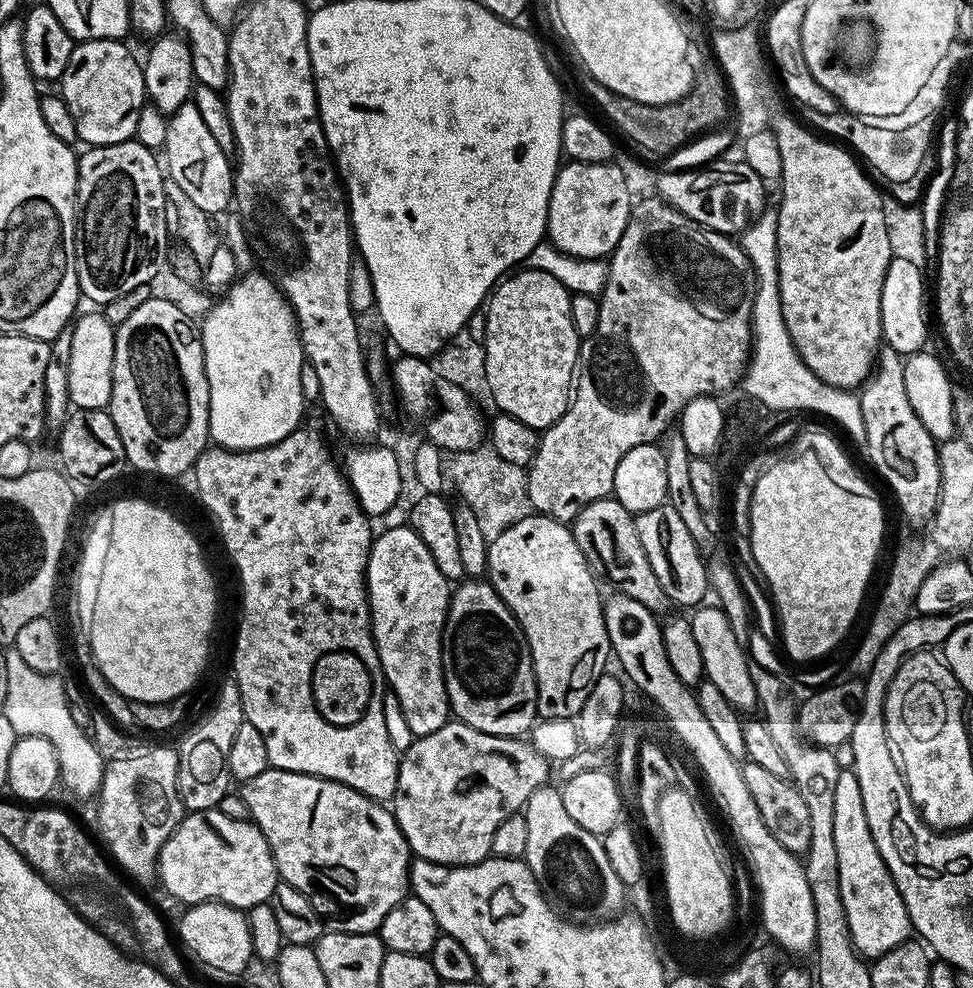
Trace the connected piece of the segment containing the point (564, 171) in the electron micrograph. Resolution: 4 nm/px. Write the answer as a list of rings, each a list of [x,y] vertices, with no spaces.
[[[616,162],[565,163],[556,173],[550,194],[547,239],[558,250],[578,258],[598,260],[611,257],[632,217],[633,207],[628,180]]]

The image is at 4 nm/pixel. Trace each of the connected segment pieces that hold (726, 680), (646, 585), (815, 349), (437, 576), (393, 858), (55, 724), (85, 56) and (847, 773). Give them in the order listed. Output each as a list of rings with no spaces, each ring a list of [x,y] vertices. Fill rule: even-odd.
[[[708,602],[703,606],[697,607],[691,613],[692,633],[694,642],[698,642],[698,650],[702,650],[702,666],[707,680],[714,682],[718,690],[722,690],[722,695],[726,702],[730,702],[741,713],[748,712],[757,707],[756,691],[754,682],[750,678],[748,669],[749,653],[744,653],[745,645],[738,639],[734,638],[734,630],[730,626],[730,618],[715,603]]]
[[[615,497],[596,499],[576,515],[571,530],[581,550],[585,553],[589,553],[591,548],[594,550],[617,593],[642,603],[654,613],[662,612],[662,602],[667,601],[667,596],[650,567],[650,560],[646,557],[646,550],[638,537],[636,519],[632,512],[618,503]]]
[[[775,115],[771,121],[770,130],[778,141],[778,150],[781,151],[782,157],[783,174],[780,179],[782,200],[780,208],[777,207],[775,213],[776,233],[778,234],[778,242],[776,243],[778,250],[778,286],[780,287],[782,316],[786,322],[786,328],[790,330],[790,338],[800,352],[802,362],[806,362],[809,370],[818,378],[822,378],[822,382],[826,382],[832,388],[859,389],[864,381],[871,376],[878,349],[882,344],[884,334],[882,330],[882,282],[886,282],[886,270],[894,258],[890,250],[890,234],[886,230],[886,218],[882,210],[883,195],[881,191],[878,192],[871,180],[862,172],[854,160],[855,155],[851,151],[848,153],[844,149],[814,136],[788,116]]]
[[[411,526],[388,528],[377,535],[368,552],[368,565],[364,583],[368,586],[368,614],[372,626],[372,642],[380,659],[380,668],[384,671],[387,687],[396,695],[406,714],[406,723],[410,726],[413,737],[434,734],[443,724],[449,723],[450,709],[444,667],[442,666],[442,638],[444,623],[448,613],[448,604],[452,601],[453,589],[450,582],[438,570],[426,542],[418,538]]]
[[[271,766],[262,774],[243,781],[241,788],[244,789],[239,789],[238,794],[246,802],[252,823],[260,827],[266,842],[270,846],[279,879],[300,891],[311,902],[316,913],[320,915],[320,919],[326,922],[327,927],[331,931],[349,932],[350,934],[358,934],[359,932],[375,933],[383,925],[383,920],[390,914],[390,910],[394,910],[409,895],[410,853],[408,851],[408,843],[398,826],[396,814],[391,807],[385,806],[379,800],[372,800],[368,796],[363,796],[361,792],[346,786],[342,782],[334,782],[321,776],[311,776],[310,774],[291,772],[290,770],[282,770]]]
[[[15,650],[5,651],[2,658],[6,662],[6,698],[2,701],[2,715],[10,718],[17,737],[37,736],[46,738],[58,754],[60,784],[68,787],[76,796],[97,793],[104,777],[105,760],[98,754],[94,742],[84,733],[76,721],[73,705],[68,704],[68,692],[56,674],[34,670]]]
[[[118,40],[79,41],[58,81],[59,95],[73,115],[77,134],[85,145],[117,144],[137,135],[140,111],[144,104],[146,108],[144,69],[126,45]]]
[[[841,770],[834,786],[834,846],[838,850],[838,882],[842,890],[842,906],[846,906],[852,944],[865,958],[875,958],[894,950],[894,946],[913,935],[914,929],[906,902],[902,902],[902,894],[898,894],[898,886],[886,862],[882,862],[878,846],[874,846],[874,834],[870,834],[870,826],[866,823],[866,806],[862,806],[862,789],[858,786],[856,773],[851,770]]]

